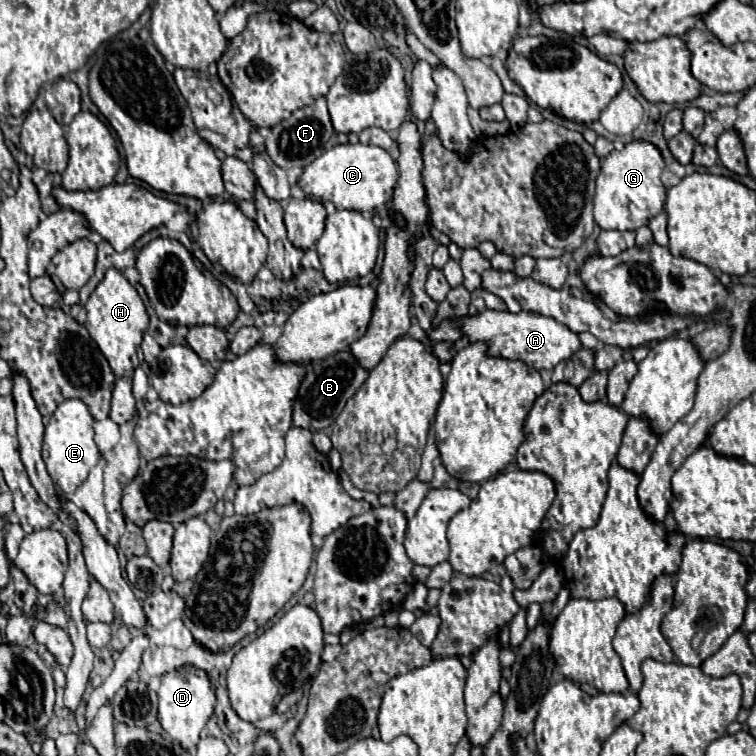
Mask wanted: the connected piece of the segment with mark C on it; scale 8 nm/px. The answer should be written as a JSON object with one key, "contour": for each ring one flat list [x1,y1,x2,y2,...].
{"contour":[[336,145,316,157,308,167,302,169,296,185,306,197,330,201,336,209,352,209,360,213,370,213,392,201,394,185,398,181,398,169,394,159,380,147,374,145]]}

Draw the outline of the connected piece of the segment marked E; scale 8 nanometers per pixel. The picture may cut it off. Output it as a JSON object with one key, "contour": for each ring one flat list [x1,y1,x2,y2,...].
{"contour":[[66,399,56,407,52,413,46,431,44,431,44,443,42,443,42,457,48,467,48,473,54,481,54,485,64,493,72,495,88,477,90,469,100,461,100,451,94,443,94,429,92,429,94,417,88,415,88,407,80,399]]}

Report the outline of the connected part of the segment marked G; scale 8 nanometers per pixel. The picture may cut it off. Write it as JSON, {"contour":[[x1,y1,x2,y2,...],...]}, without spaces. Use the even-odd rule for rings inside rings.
{"contour":[[632,141,622,151,612,151,602,159,602,169,596,179,594,221,600,229,634,231,664,211,666,187,660,181,664,159,660,151,646,141]]}

